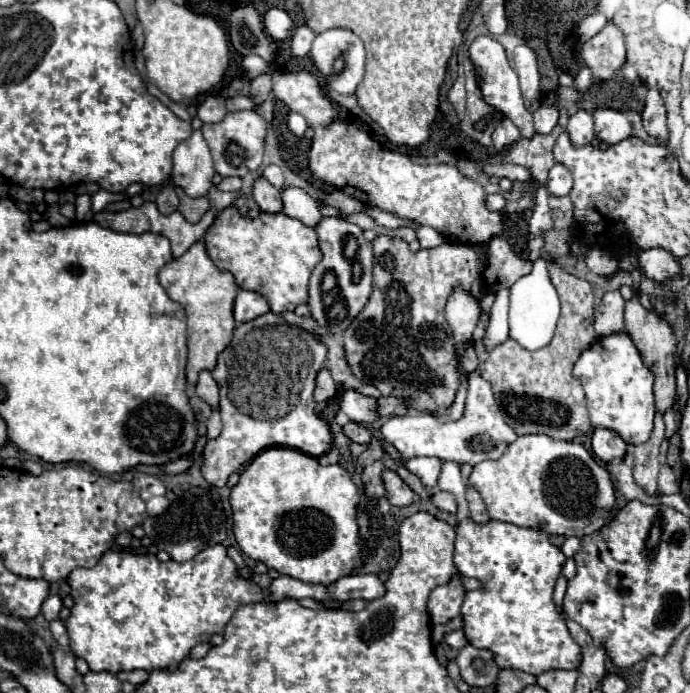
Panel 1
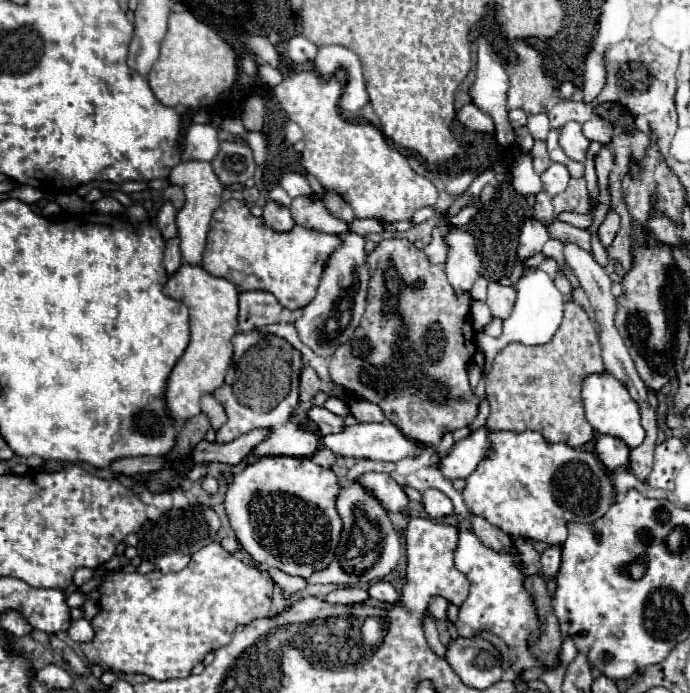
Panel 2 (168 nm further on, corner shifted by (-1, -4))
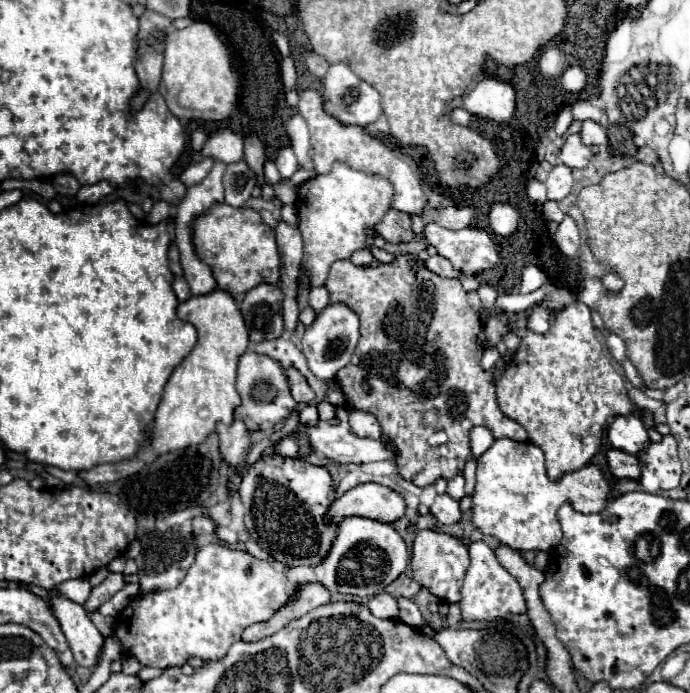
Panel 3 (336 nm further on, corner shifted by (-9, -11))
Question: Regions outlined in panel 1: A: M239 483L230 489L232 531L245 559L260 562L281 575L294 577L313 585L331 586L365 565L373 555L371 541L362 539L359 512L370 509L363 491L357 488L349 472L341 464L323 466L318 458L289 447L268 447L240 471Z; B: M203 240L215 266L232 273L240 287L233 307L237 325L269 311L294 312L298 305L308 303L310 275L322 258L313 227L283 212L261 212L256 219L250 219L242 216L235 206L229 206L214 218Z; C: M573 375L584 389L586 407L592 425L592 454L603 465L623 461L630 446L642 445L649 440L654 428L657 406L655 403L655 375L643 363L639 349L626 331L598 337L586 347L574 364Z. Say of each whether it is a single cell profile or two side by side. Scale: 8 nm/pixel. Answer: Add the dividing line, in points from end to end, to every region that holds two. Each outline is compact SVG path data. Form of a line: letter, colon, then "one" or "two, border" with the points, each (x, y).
A: one
B: two, border (240, 289), (247, 288), (258, 292), (265, 299), (270, 310)
C: two, border (593, 429), (595, 427), (603, 427), (614, 430), (628, 447)

